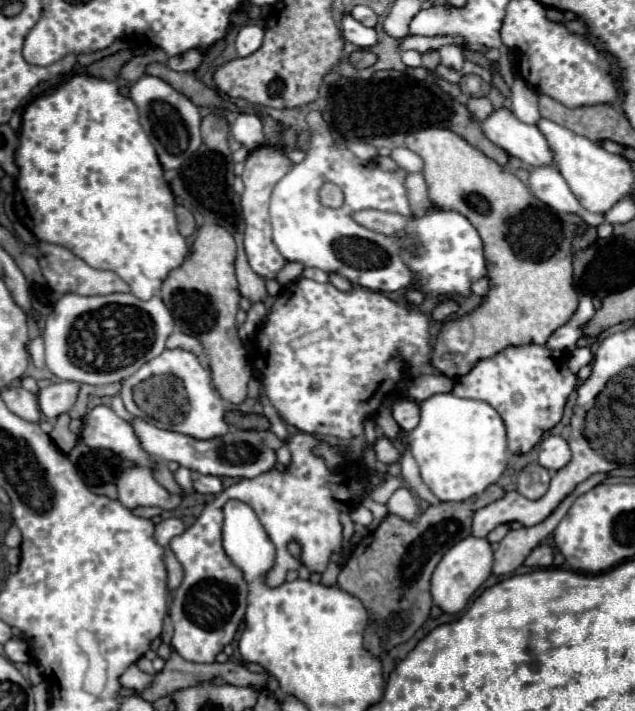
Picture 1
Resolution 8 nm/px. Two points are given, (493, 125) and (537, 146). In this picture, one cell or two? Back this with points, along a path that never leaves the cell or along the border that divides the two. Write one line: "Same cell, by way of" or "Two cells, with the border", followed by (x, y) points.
Same cell, by way of (533, 147)

